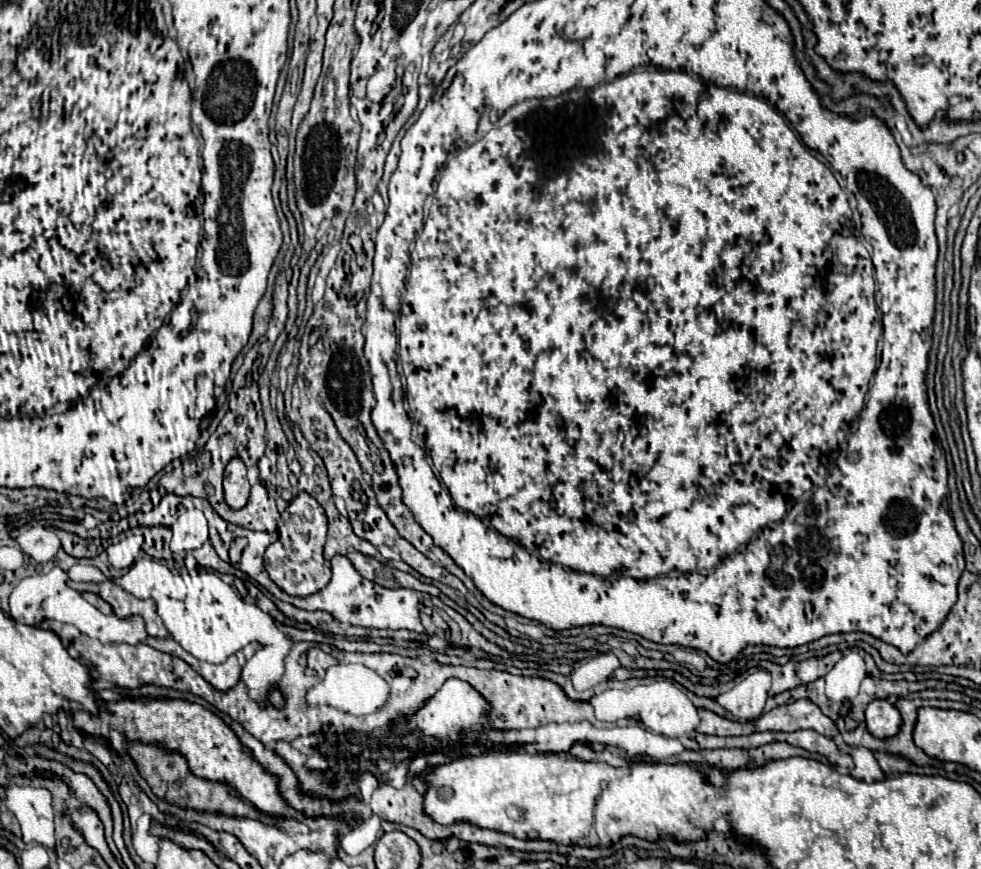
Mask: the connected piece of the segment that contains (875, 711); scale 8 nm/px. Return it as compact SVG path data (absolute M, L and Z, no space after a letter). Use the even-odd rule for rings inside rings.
M873 700L865 710L865 722L867 722L867 730L875 738L889 738L899 732L901 716L899 710L887 700Z

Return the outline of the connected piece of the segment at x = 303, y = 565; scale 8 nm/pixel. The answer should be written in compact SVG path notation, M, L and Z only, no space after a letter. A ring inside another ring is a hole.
M307 492L297 494L293 502L281 514L279 540L265 550L265 568L269 578L285 590L289 596L309 596L321 590L331 580L331 570L323 560L323 546L327 536L327 518L321 504L315 502ZM281 550L281 552L279 552Z

